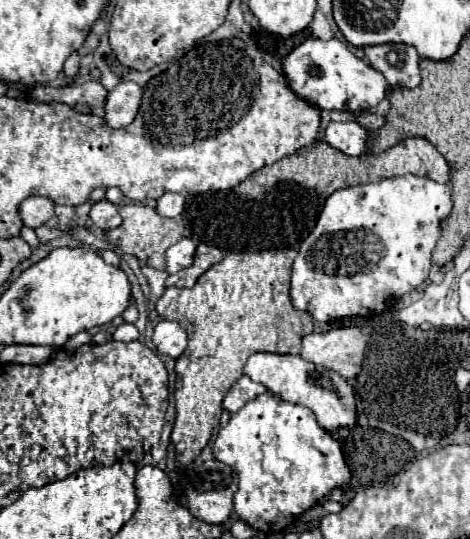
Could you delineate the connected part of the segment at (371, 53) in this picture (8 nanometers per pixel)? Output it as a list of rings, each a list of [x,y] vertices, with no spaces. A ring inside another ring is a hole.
[[[378,44],[366,46],[364,54],[368,62],[380,70],[390,86],[416,88],[420,84],[420,56],[414,46],[408,44]]]

